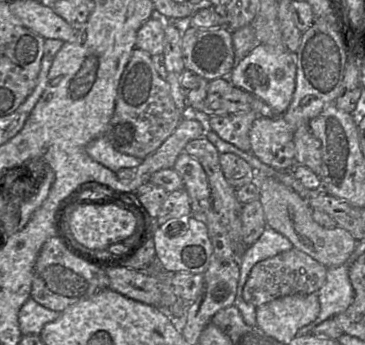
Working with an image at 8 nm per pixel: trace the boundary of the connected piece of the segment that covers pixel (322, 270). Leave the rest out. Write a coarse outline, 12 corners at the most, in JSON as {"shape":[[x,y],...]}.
{"shape":[[297,248],[256,263],[243,288],[258,307],[316,293],[327,267]]}

